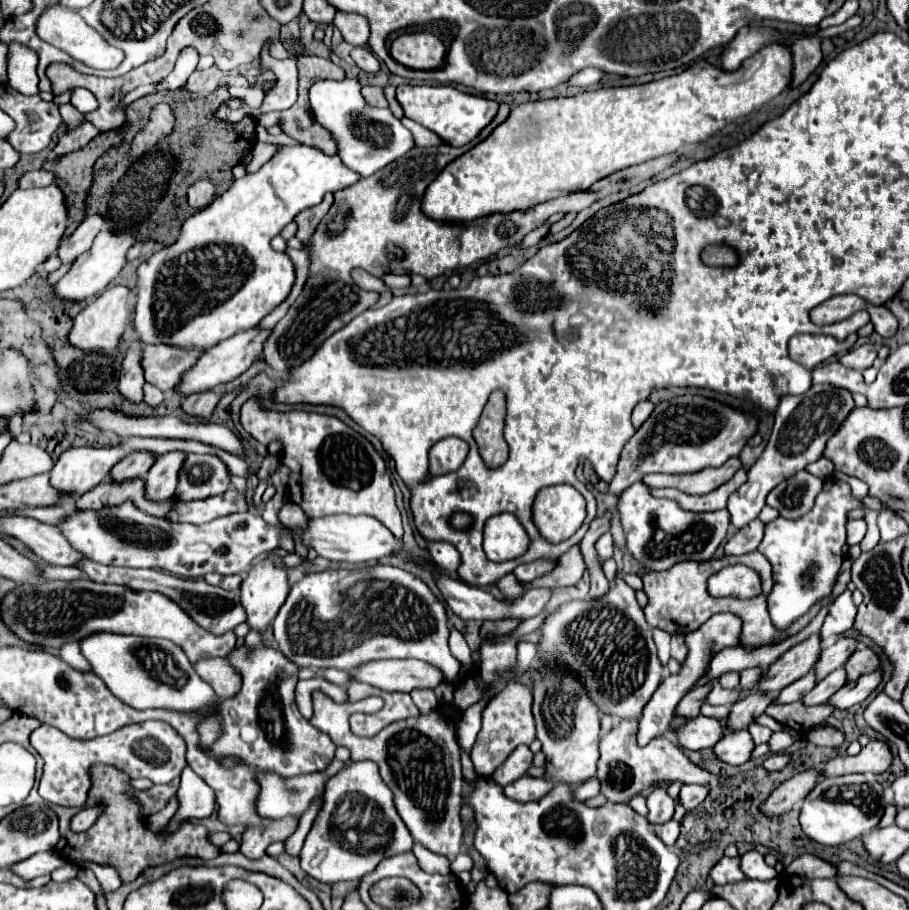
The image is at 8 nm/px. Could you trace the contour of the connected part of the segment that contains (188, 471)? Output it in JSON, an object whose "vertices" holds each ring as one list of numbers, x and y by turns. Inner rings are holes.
{"vertices":[[187,453,179,471,175,499,193,501,221,495,229,489,229,469,215,455]]}

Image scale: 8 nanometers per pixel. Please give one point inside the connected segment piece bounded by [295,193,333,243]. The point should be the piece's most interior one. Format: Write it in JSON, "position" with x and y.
{"position":[308,219]}

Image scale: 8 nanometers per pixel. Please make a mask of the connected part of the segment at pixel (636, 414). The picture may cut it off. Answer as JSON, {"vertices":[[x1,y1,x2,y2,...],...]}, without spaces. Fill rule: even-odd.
{"vertices":[[641,401,641,403,633,409,633,417,631,417,633,427,639,429,639,427,643,425,643,421,651,415,651,411,653,411,653,403,651,403,651,401]]}

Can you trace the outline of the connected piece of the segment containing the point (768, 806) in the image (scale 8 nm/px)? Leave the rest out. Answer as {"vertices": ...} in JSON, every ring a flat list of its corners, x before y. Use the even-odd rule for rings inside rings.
{"vertices":[[809,769,809,771,793,775,791,779,783,781,779,787,775,787,771,791,771,795,761,803,759,809,769,817,789,813,807,797,807,793,813,789,817,779,819,779,817,769]]}

